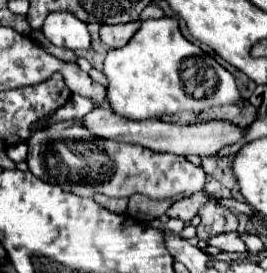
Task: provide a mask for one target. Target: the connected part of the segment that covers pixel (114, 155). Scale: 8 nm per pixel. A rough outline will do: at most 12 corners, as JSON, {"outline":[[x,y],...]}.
{"outline":[[90,134],[28,140],[34,176],[66,192],[152,200],[204,190],[184,156]]}

